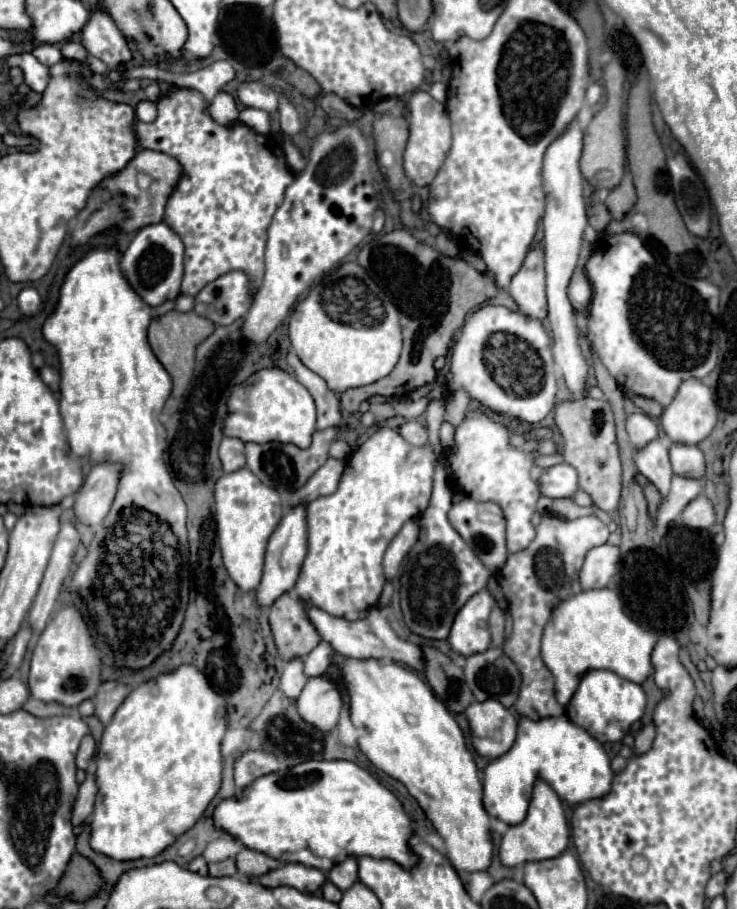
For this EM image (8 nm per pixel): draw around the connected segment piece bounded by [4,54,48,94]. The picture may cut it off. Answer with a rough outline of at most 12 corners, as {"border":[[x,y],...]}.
{"border":[[30,54],[8,56],[24,72],[24,84],[40,94],[48,86],[48,66]]}

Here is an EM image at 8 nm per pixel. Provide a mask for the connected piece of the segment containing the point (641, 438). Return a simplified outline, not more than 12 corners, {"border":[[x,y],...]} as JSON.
{"border":[[628,414],[626,432],[634,450],[658,440],[658,426],[646,414]]}

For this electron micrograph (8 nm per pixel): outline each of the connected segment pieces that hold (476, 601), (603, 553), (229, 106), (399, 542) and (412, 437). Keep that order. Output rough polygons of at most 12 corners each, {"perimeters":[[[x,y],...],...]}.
{"perimeters":[[[488,590],[456,614],[448,636],[462,656],[490,646],[488,616],[496,606]],[[620,548],[588,550],[580,570],[584,590],[604,588],[620,568]],[[218,92],[208,114],[218,124],[232,124],[236,100]],[[408,520],[384,554],[392,580],[400,562],[418,540],[418,520]],[[418,420],[396,428],[410,444],[428,442],[426,428]]]}

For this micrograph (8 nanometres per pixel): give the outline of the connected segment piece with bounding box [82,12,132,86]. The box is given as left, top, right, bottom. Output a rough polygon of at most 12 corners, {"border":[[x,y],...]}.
{"border":[[96,12],[82,28],[82,46],[114,70],[132,60],[114,20]]}

